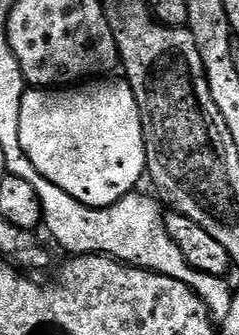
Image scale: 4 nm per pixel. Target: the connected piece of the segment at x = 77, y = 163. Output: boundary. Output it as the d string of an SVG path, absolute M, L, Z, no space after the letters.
M103 76L66 88L28 88L21 100L19 139L25 156L57 188L86 206L117 204L147 174L143 125L126 77Z

